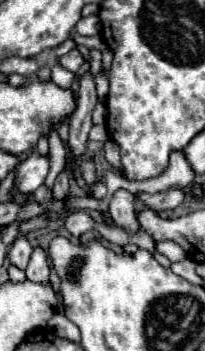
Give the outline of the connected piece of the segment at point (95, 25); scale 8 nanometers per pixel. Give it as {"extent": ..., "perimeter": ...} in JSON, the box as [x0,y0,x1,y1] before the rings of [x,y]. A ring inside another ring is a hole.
{"extent":[76,16,100,36],"perimeter":[[[98,16],[82,18],[82,20],[76,24],[76,32],[78,32],[80,36],[98,36],[98,34],[100,34],[100,18],[98,18]]]}

